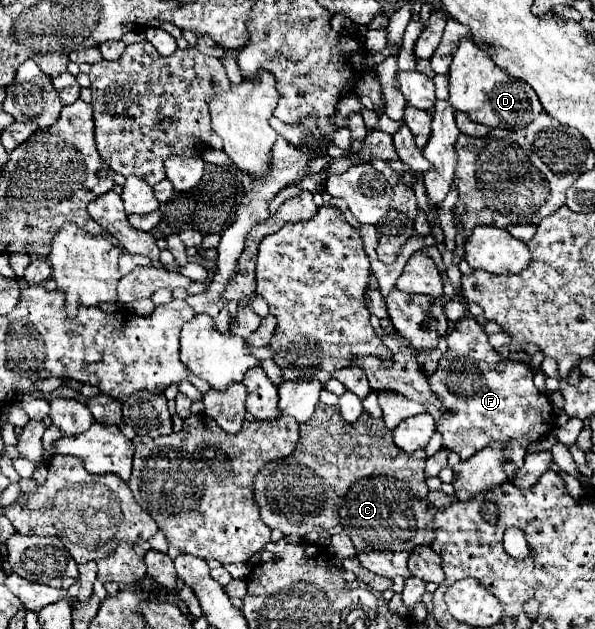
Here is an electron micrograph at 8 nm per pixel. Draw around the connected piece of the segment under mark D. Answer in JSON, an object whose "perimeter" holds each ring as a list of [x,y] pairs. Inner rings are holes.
{"perimeter":[[[473,39],[459,43],[459,49],[453,55],[449,77],[451,105],[457,111],[467,113],[473,123],[483,123],[487,127],[523,129],[543,111],[535,91],[531,91],[531,87],[527,87],[527,83],[523,83],[521,79],[515,79],[501,67],[497,67],[487,47],[479,47],[477,43],[473,43]]]}

